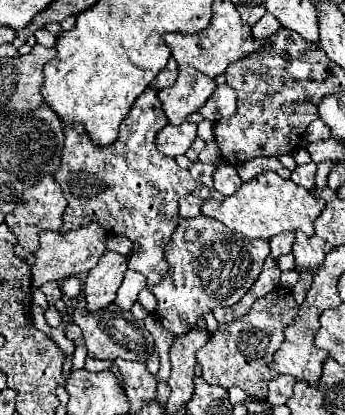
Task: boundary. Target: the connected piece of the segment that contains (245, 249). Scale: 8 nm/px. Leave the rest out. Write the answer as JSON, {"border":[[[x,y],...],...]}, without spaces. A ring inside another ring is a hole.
{"border":[[[206,216],[188,220],[180,218],[180,224],[174,232],[174,240],[170,240],[170,248],[166,248],[166,258],[170,260],[170,274],[152,288],[152,294],[158,300],[156,318],[162,322],[166,330],[172,330],[174,336],[186,334],[186,330],[194,326],[194,320],[202,318],[206,312],[212,312],[216,306],[236,304],[256,282],[268,254],[270,254],[268,240],[246,240],[230,232],[222,222],[210,220]]]}

